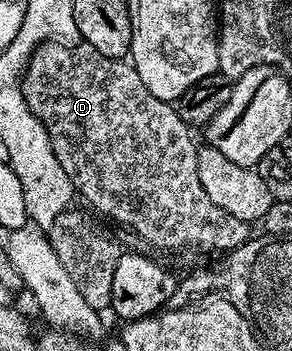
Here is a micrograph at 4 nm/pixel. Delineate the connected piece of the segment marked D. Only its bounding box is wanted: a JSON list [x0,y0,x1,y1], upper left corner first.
[21,41,252,253]

